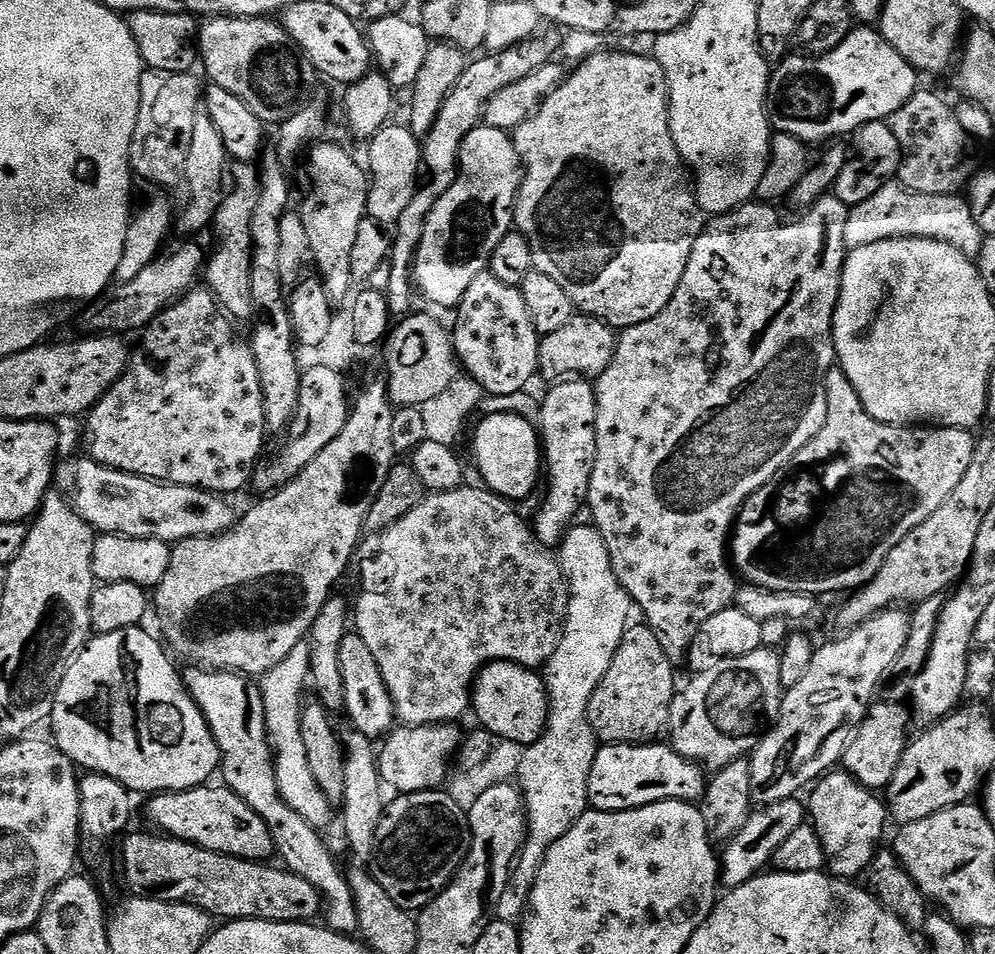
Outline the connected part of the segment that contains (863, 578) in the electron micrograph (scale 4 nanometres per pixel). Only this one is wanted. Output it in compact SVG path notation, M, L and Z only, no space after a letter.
M833 366L826 374L826 394L828 395L828 417L822 430L818 430L818 434L814 434L814 438L810 438L810 442L806 442L806 446L802 446L802 450L798 450L798 454L794 454L794 458L790 458L788 465L774 479L766 482L766 486L759 488L740 507L740 515L737 516L732 530L730 537L731 567L747 583L756 584L768 591L800 592L802 595L822 598L827 592L842 592L846 588L848 588L847 590L863 588L878 574L878 570L886 562L890 550L894 550L894 546L898 546L898 542L902 542L902 538L906 538L906 534L910 534L910 530L922 526L922 522L926 522L926 518L930 518L930 514L934 514L934 510L938 510L938 506L942 506L942 502L946 502L946 498L950 498L950 494L954 494L958 482L962 482L967 468L970 467L970 458L974 458L976 453L977 437L967 428L901 426L899 424L883 424L870 418L870 414L866 414L866 410L858 398L858 390L854 390L850 378L846 378L846 374L838 366Z

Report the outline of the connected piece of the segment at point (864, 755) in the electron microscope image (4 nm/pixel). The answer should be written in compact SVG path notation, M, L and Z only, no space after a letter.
M900 702L880 703L873 703L868 709L868 716L861 722L856 737L848 744L842 761L843 771L849 772L855 780L862 782L862 786L873 790L887 789L888 784L894 778L894 770L898 770L898 762L910 743L909 709L905 705L904 709L903 703Z

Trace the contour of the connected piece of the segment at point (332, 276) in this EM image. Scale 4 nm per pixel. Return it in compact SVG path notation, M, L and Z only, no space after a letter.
M317 143L311 149L312 189L309 190L304 205L299 205L298 211L306 226L306 235L310 237L311 263L314 268L316 264L315 271L324 282L328 299L339 302L344 299L347 301L354 288L350 274L350 253L354 237L358 234L358 222L365 220L368 211L370 177L361 161L359 164L342 145L324 143Z

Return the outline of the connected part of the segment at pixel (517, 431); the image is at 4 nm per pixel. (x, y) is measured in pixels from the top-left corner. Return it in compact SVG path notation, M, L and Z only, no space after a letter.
M496 412L488 416L476 428L476 437L472 440L472 452L476 455L474 467L482 474L485 485L497 496L503 496L509 502L524 500L542 480L542 440L538 428L524 416L515 416L512 412Z

